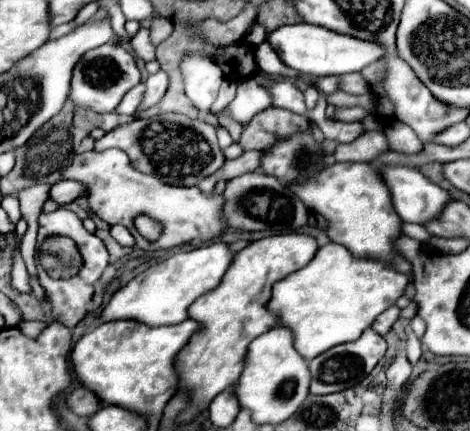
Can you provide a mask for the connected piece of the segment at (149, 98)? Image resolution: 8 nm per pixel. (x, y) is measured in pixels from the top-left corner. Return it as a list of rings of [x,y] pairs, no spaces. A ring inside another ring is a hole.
[[[158,71],[158,73],[150,75],[150,77],[146,79],[146,93],[144,93],[144,99],[142,99],[140,107],[136,109],[136,113],[134,113],[132,117],[138,119],[140,111],[146,111],[148,107],[156,105],[156,103],[162,99],[162,95],[166,93],[166,89],[168,89],[168,73],[166,73],[166,71]]]

